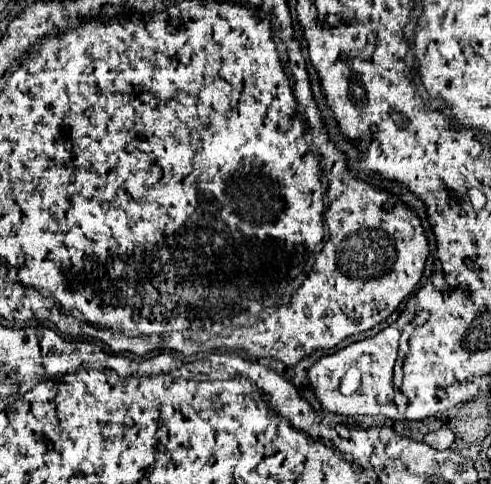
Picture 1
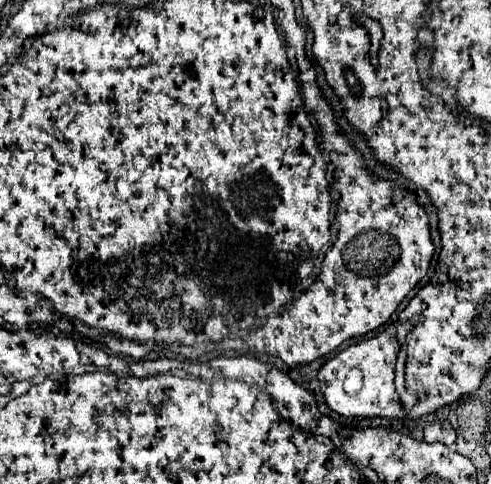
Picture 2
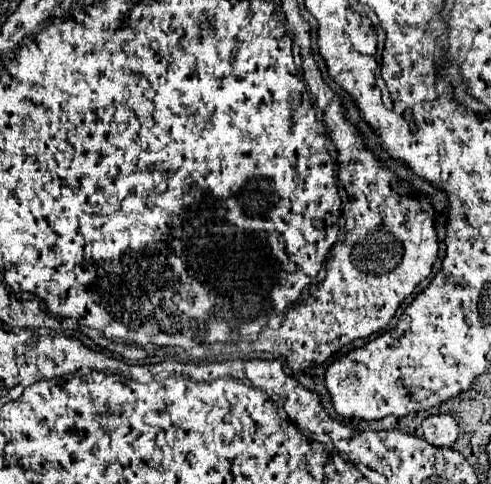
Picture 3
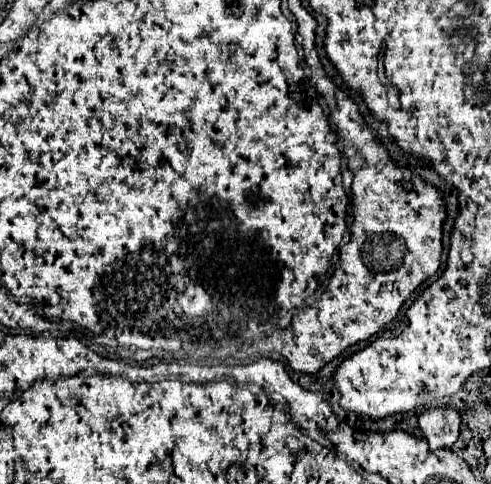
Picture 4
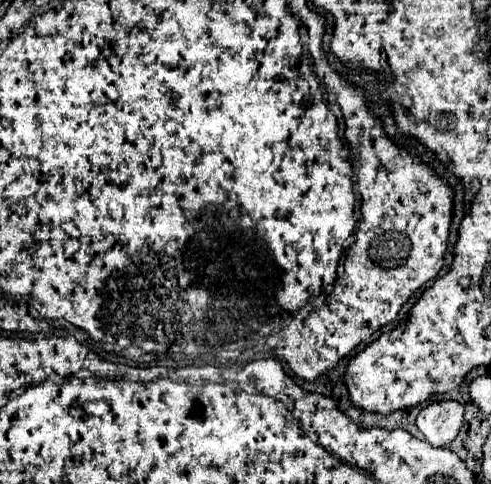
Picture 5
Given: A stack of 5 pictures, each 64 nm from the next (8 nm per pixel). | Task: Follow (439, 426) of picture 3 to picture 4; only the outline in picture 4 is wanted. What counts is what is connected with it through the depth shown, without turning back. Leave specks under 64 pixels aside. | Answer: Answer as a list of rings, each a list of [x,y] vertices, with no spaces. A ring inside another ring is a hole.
[[[454,406],[430,408],[418,418],[418,426],[432,450],[450,448],[460,434],[460,412]]]

